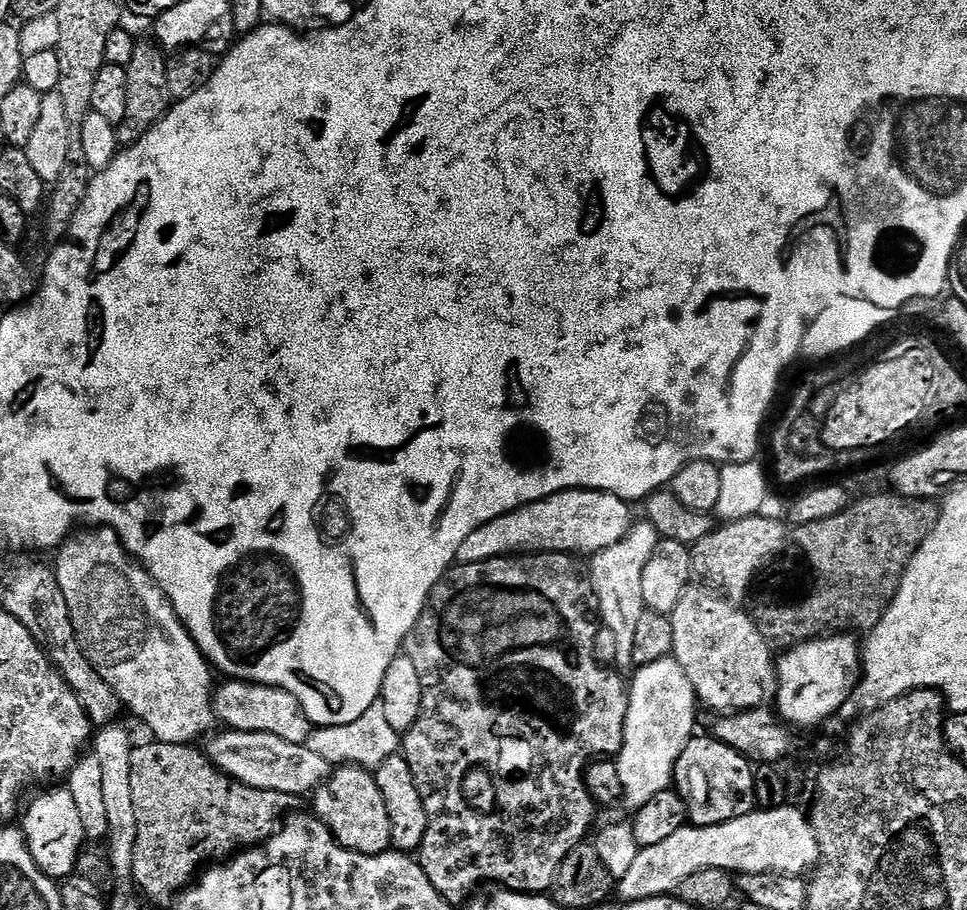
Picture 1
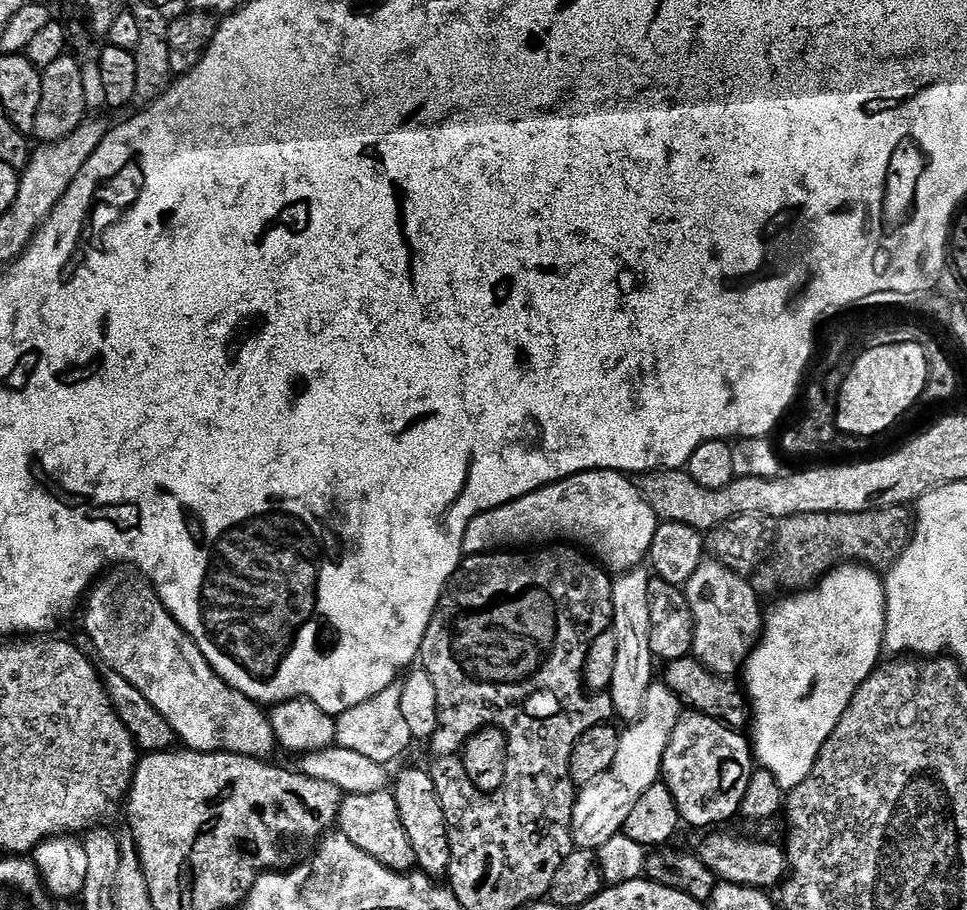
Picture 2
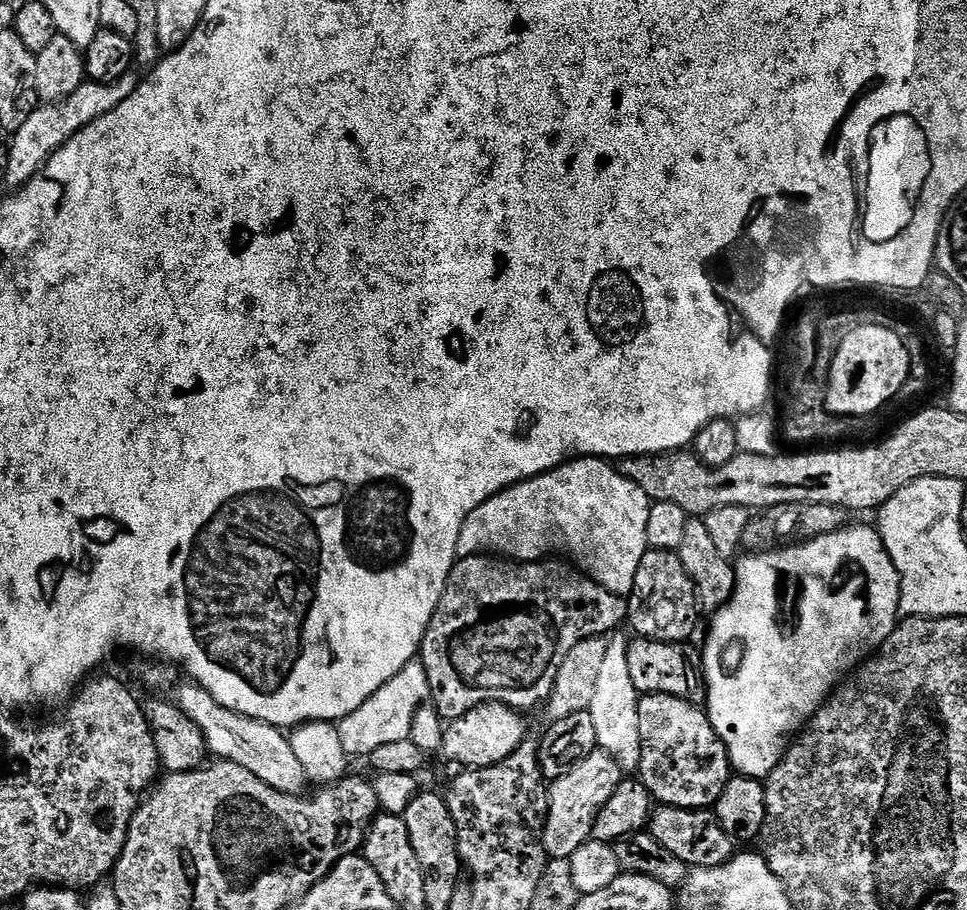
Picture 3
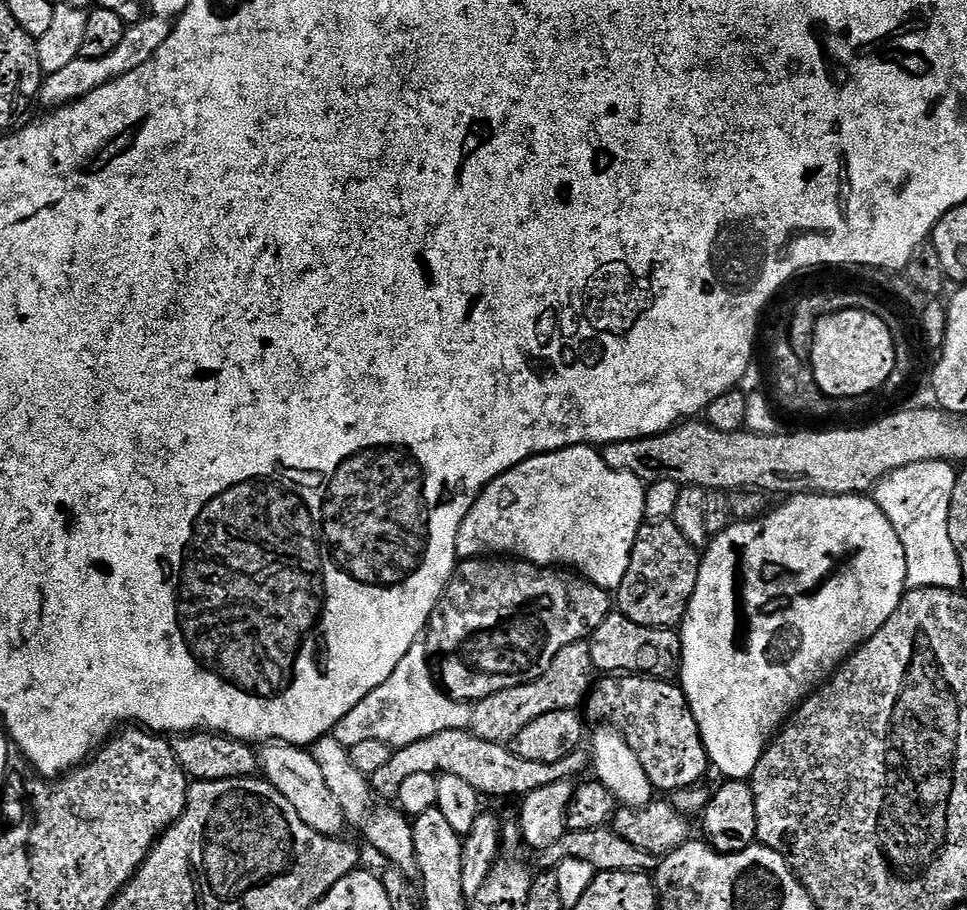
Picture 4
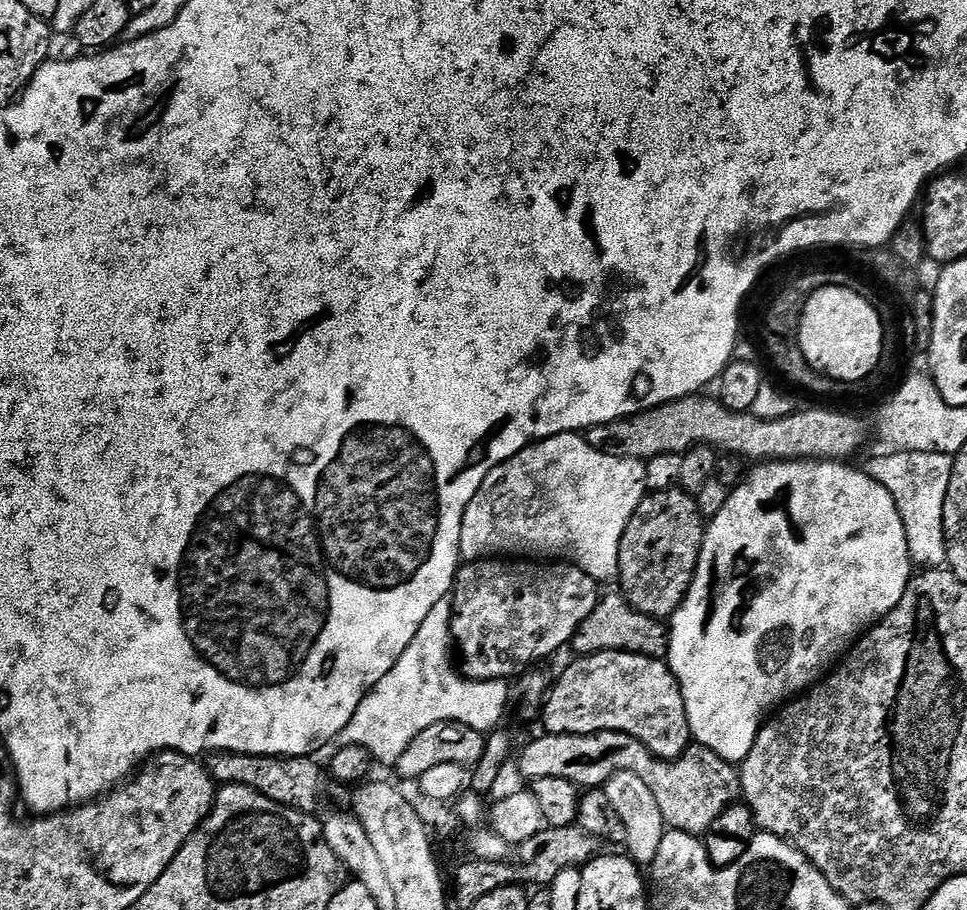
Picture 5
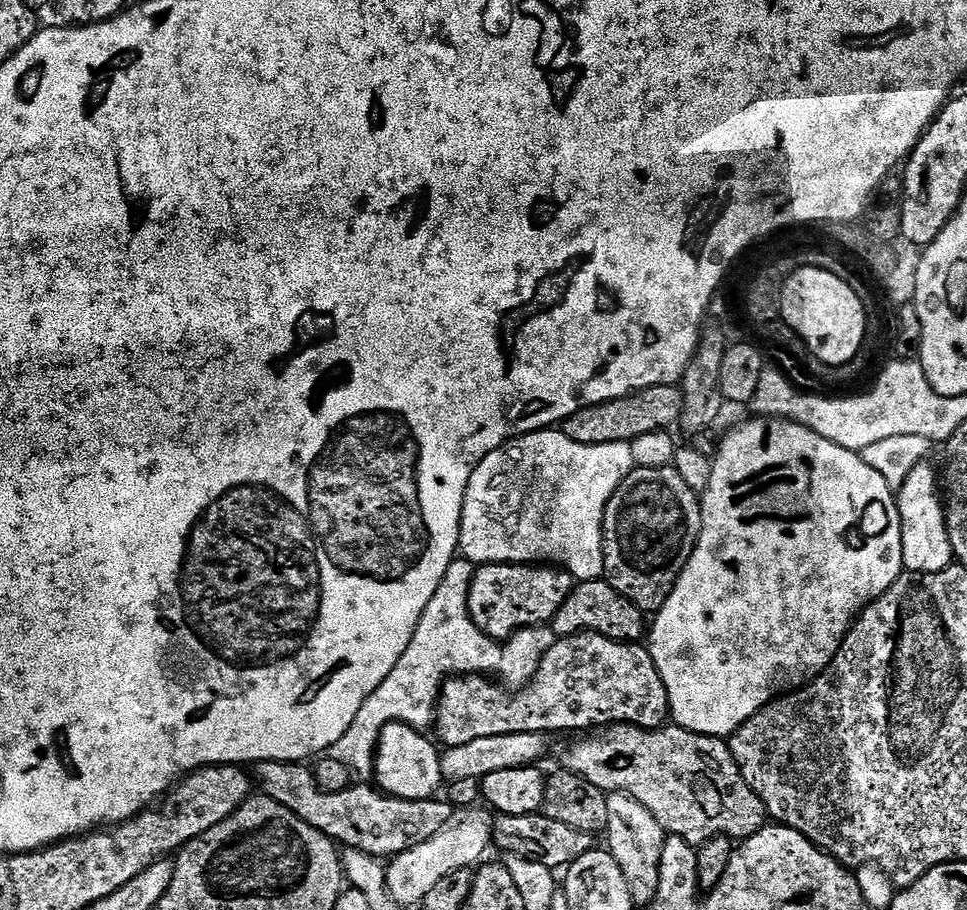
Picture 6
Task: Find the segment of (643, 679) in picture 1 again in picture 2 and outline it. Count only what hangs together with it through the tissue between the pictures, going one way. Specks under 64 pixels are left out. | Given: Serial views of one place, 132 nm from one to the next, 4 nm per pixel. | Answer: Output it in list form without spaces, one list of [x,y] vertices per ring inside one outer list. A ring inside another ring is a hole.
[[[653,682],[644,700],[644,710],[628,729],[621,731],[617,754],[607,772],[583,785],[572,806],[572,842],[580,850],[598,850],[610,838],[621,835],[624,820],[634,802],[661,779],[660,763],[668,745],[670,725],[682,714],[680,700],[663,682]]]

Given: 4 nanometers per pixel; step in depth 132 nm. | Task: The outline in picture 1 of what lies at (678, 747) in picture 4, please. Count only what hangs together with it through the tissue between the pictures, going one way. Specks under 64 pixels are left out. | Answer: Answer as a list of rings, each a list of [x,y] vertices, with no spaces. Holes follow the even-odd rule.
[[[711,734],[693,735],[692,741],[682,752],[676,763],[676,775],[674,777],[675,787],[688,806],[689,821],[695,827],[714,826],[722,822],[730,822],[734,818],[742,818],[750,814],[757,807],[756,796],[756,773],[753,761],[742,755],[738,750],[734,750],[729,744],[724,744]]]

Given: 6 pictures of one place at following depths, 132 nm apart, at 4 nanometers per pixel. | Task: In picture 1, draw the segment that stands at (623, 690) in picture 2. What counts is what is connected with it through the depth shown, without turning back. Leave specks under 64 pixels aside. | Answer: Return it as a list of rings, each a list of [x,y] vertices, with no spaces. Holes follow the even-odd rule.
[[[636,522],[622,538],[622,542],[614,542],[614,546],[591,557],[592,584],[596,588],[596,596],[600,599],[602,624],[603,627],[614,630],[618,638],[618,656],[615,661],[617,665],[633,663],[638,622],[646,611],[642,594],[643,575],[646,574],[646,564],[650,562],[661,539],[660,531],[655,525],[649,522]]]

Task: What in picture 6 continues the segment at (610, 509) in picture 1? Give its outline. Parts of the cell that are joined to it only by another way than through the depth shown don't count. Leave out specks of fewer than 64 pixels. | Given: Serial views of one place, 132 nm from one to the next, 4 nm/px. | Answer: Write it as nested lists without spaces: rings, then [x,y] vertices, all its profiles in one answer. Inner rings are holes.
[[[555,427],[509,438],[498,450],[482,458],[468,483],[460,519],[459,551],[463,559],[471,560],[476,566],[559,566],[577,581],[601,579],[604,575],[604,511],[614,490],[618,490],[633,467],[629,442],[583,444],[566,438],[564,431]]]

